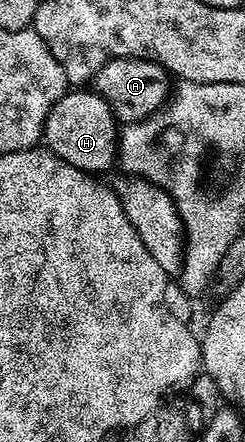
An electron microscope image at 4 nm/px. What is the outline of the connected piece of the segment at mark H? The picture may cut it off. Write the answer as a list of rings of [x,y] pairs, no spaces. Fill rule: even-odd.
[[[69,90],[49,110],[47,121],[43,127],[43,140],[49,151],[57,158],[69,162],[69,166],[77,166],[82,172],[100,174],[107,172],[117,164],[117,145],[119,142],[120,129],[117,127],[117,121],[105,98],[101,98],[98,92],[94,90]]]

